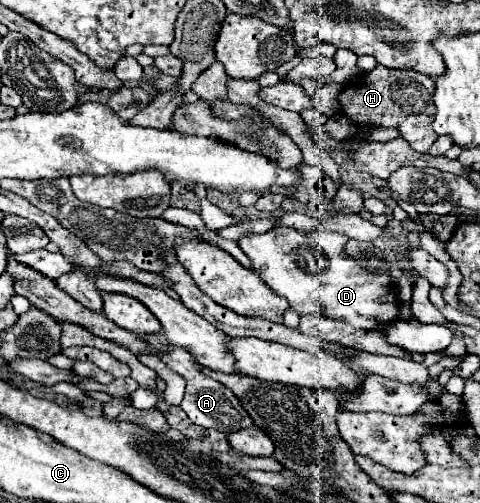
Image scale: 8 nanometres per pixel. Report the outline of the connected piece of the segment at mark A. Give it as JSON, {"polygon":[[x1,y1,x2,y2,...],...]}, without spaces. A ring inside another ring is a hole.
{"polygon":[[156,333,156,335,142,335,144,339,148,339,150,345,156,345,156,347,168,347,168,353,162,355,162,361,174,369,176,373,180,373,184,379,186,379,186,393,184,393,184,399,182,399,182,409,184,413,190,417,192,423,200,425,200,427,206,427,206,429,216,429,216,431,222,431,226,435,234,433,234,431,240,431,240,429,246,429,250,427,254,421,250,419,250,415,246,413,246,409,240,405,240,401,234,397,232,391,228,391,222,383,206,377,196,359,186,351,186,349,176,349,176,347,170,347,166,343,166,337,162,337,162,333]]}

